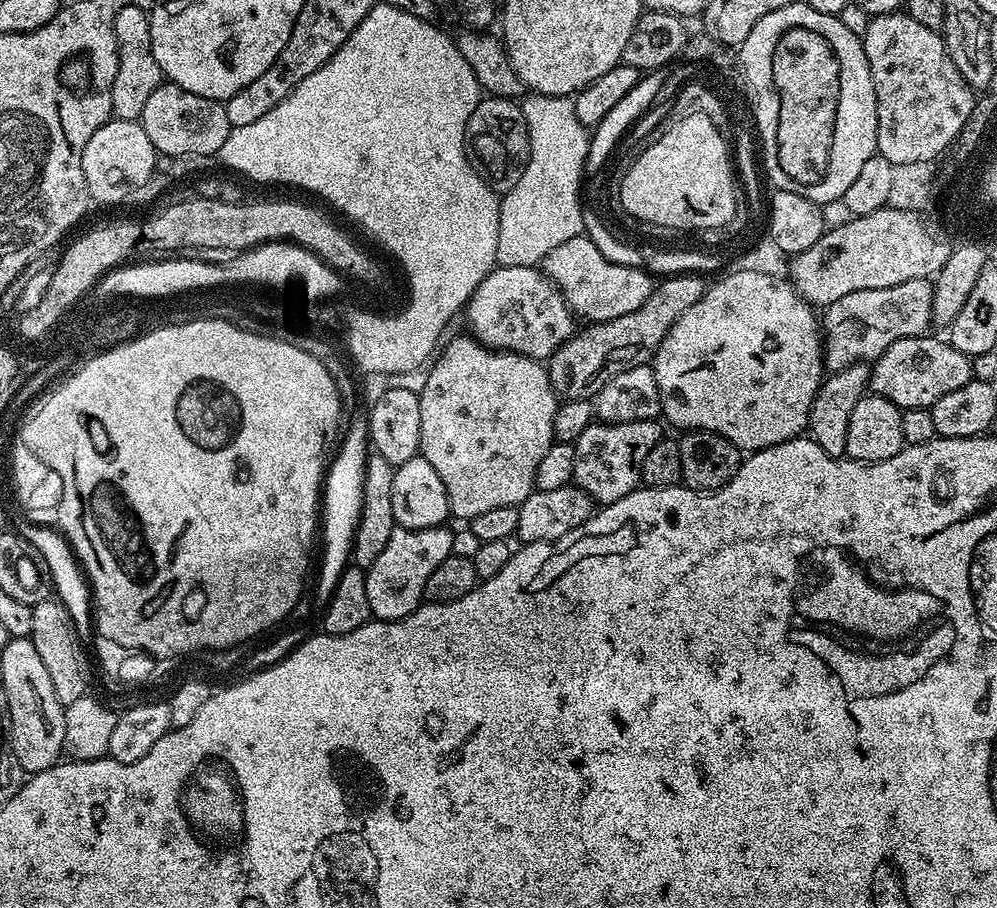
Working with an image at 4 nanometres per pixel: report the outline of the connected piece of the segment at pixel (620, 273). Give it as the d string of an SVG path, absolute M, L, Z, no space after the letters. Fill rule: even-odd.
M586 234L570 238L570 242L562 242L562 246L554 246L542 261L542 272L558 289L569 309L577 317L585 316L588 322L622 318L622 314L638 310L638 306L650 298L654 287L653 277L643 267L608 261Z

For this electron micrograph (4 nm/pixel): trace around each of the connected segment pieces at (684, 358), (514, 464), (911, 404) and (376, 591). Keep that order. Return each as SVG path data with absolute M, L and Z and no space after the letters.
M751 270L735 271L732 276L721 275L716 285L709 287L690 310L686 310L670 326L668 333L662 338L656 348L656 354L650 361L652 374L656 379L658 394L660 395L660 410L663 419L668 419L679 430L703 430L717 432L725 436L729 442L738 445L741 450L759 450L780 444L784 440L799 437L808 426L808 411L814 402L816 392L820 388L822 379L822 336L818 331L818 320L812 317L813 309L801 300L791 283L780 278L773 278L766 274L754 274Z
M463 335L454 337L448 345L445 343L439 349L438 355L431 361L430 367L427 369L426 384L418 388L420 417L422 418L419 455L424 456L426 462L430 462L430 466L434 466L438 478L442 478L442 486L446 486L448 495L449 513L453 517L457 516L460 522L470 522L474 518L478 518L478 514L483 514L486 510L494 510L498 506L517 507L534 491L538 462L542 462L542 454L546 454L548 447L554 443L552 423L558 407L558 397L548 382L548 369L541 361L532 360L529 356L519 356L516 352L494 352L477 343L471 335Z
M933 334L922 336L911 336L895 340L881 356L875 360L870 368L870 388L875 395L886 398L890 402L897 404L899 408L927 408L931 409L942 394L950 394L953 390L958 390L966 386L973 380L972 361L966 355L962 354L947 339L939 340Z
M448 526L438 528L401 528L396 527L390 534L390 542L386 542L382 554L374 558L374 562L364 573L366 582L366 599L370 601L370 610L377 620L401 620L406 618L413 610L425 603L426 582L438 566L448 556L452 555L452 533L453 529Z

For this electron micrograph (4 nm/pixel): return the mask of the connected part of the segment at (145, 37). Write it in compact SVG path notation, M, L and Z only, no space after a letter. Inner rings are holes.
M128 3L122 10L118 10L118 18L114 18L118 74L114 74L114 82L107 91L110 94L113 117L118 120L139 121L142 110L146 110L150 94L154 94L154 90L158 90L162 83L158 58L154 58L154 46L150 42L148 17L149 13L145 9Z

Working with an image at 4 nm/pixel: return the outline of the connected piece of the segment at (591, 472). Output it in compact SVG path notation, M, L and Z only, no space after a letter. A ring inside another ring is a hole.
M631 420L621 424L592 422L575 440L575 487L581 488L597 505L613 504L641 487L640 471L646 454L662 439L656 420Z

